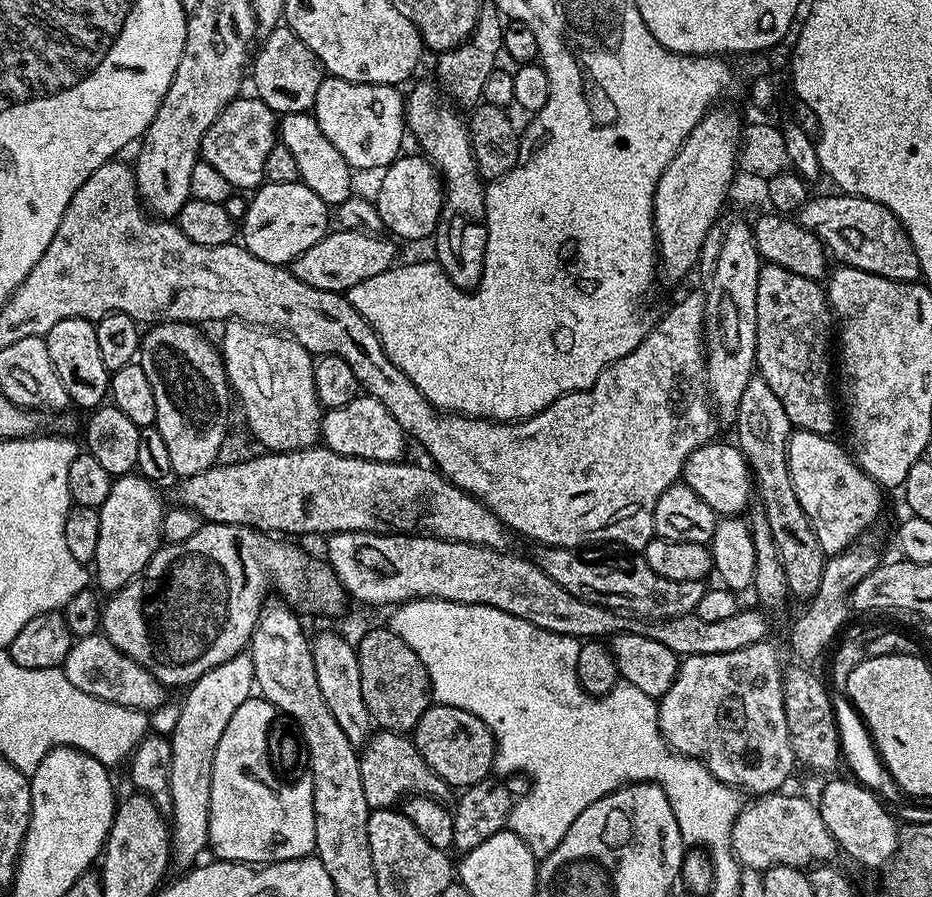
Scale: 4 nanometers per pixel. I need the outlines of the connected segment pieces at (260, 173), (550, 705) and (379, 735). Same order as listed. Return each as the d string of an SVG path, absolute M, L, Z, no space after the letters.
M244 94L230 101L222 110L222 114L218 114L214 126L210 126L210 130L206 130L206 134L200 143L200 155L203 163L214 166L214 170L218 170L218 174L222 174L222 178L226 178L226 182L230 182L233 189L248 188L247 190L255 190L265 183L266 154L270 154L270 150L277 147L277 144L277 113L272 112L270 106L266 106L255 95L249 94L247 96L247 94Z
M416 599L401 603L396 610L397 612L393 614L392 621L390 621L392 632L398 634L398 638L402 638L402 642L406 642L406 646L410 646L410 650L414 650L414 654L418 654L418 658L422 658L422 666L426 666L426 674L432 683L433 701L437 704L454 706L458 710L466 710L470 714L482 718L482 722L486 722L486 726L492 731L492 735L498 738L496 757L492 767L497 773L501 772L501 774L499 773L501 777L508 776L511 772L525 772L532 779L532 785L529 786L524 800L517 799L513 803L512 812L508 816L507 827L514 834L520 836L522 842L529 847L537 858L543 858L546 854L550 854L550 850L554 850L554 846L558 846L558 842L562 842L562 838L566 838L566 830L570 830L574 818L578 818L578 814L582 814L582 810L586 810L586 806L598 802L598 798L615 792L617 788L622 788L625 784L657 784L663 790L670 802L670 810L674 810L674 818L678 818L678 830L682 834L685 845L704 846L707 840L727 841L731 837L732 827L742 807L741 793L728 784L724 784L718 778L714 778L714 774L710 774L710 770L705 764L690 758L683 752L673 752L669 748L658 726L657 701L651 696L642 694L642 690L638 690L638 686L619 682L602 697L587 694L581 688L576 677L575 666L578 663L578 652L581 645L579 639L536 628L530 622L526 622L514 614L491 608L488 605L459 604L454 601L437 599Z
M377 731L369 736L359 753L362 774L362 794L366 794L369 809L391 808L411 796L428 796L447 801L450 785L430 767L407 735L399 732Z

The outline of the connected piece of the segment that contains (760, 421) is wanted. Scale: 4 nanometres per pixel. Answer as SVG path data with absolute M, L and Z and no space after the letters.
M758 374L753 375L742 394L734 427L738 432L737 445L753 475L758 498L760 496L764 504L762 511L770 524L775 546L778 548L788 591L794 598L796 596L810 600L821 584L826 557L817 535L814 534L809 516L802 510L802 504L794 491L793 479L790 478L788 442L794 431L793 424L780 399Z

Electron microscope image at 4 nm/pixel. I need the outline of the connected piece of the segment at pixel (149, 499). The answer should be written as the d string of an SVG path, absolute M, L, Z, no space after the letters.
M139 474L115 477L110 494L100 510L104 514L104 528L98 526L98 550L94 561L94 580L105 588L105 593L116 592L139 576L150 558L161 547L160 523L166 511L160 505L160 492L153 481Z

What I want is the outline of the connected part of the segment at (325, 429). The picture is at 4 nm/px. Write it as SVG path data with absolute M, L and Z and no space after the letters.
M367 394L358 396L346 406L329 408L320 421L320 435L323 447L343 456L366 458L370 461L399 461L404 450L406 434L398 426L397 420L377 399Z

